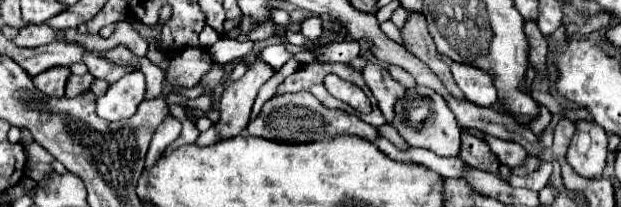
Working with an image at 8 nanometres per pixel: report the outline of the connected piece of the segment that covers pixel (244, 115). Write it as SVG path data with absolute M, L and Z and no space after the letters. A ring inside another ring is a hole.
M258 56L258 64L250 66L248 72L236 80L230 82L230 86L224 90L220 100L220 122L216 124L218 132L222 132L222 138L232 138L244 132L250 120L250 110L254 104L254 98L258 94L258 88L274 74L274 68L266 64Z

